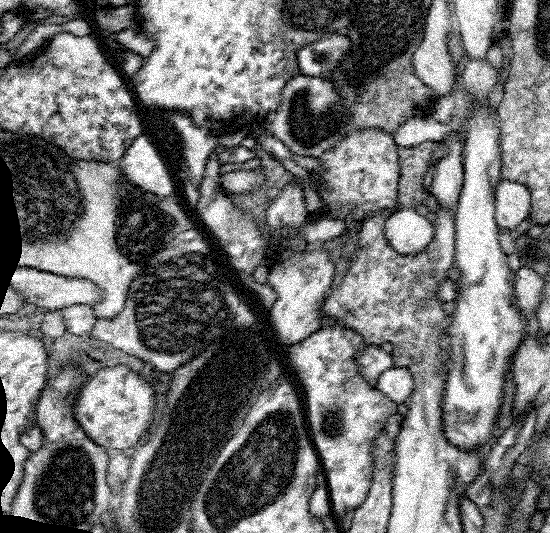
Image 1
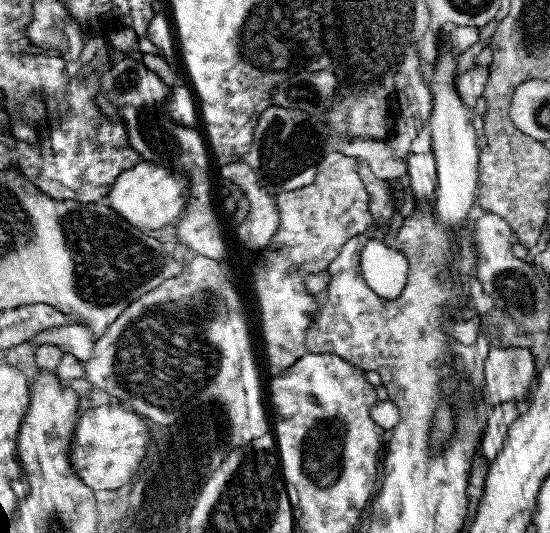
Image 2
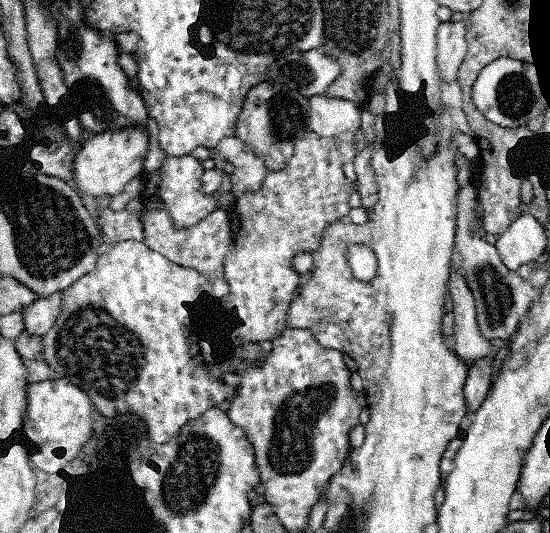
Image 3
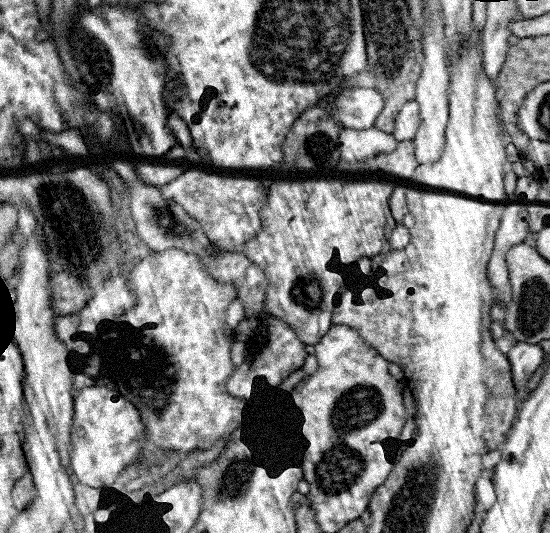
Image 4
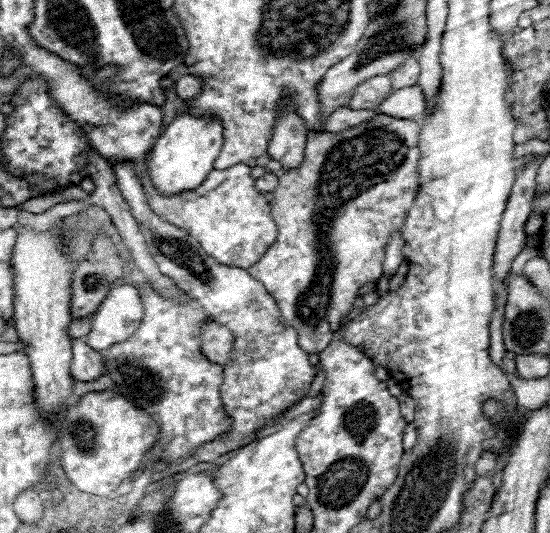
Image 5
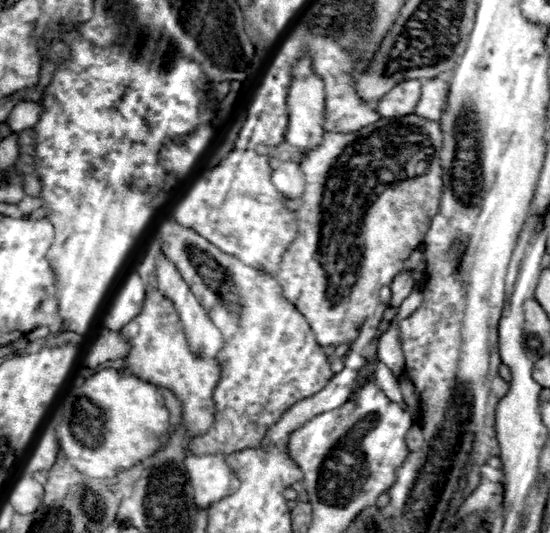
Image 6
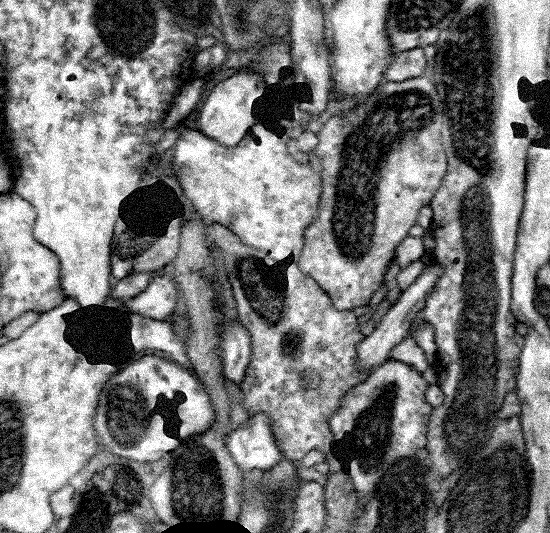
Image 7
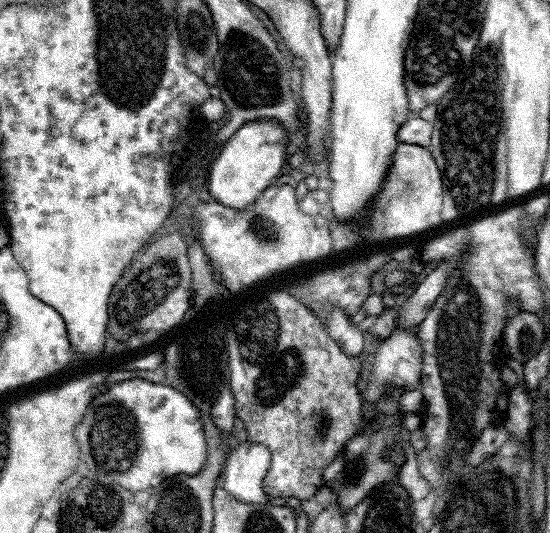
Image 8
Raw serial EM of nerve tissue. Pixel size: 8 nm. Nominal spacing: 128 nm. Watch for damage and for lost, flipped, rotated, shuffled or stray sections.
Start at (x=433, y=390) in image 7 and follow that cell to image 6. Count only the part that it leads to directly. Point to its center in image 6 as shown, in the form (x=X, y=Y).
(x=415, y=440)

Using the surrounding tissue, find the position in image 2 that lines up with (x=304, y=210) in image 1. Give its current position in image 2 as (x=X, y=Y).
(x=271, y=243)

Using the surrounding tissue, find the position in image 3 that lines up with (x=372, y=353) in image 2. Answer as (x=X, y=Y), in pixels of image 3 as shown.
(x=341, y=332)

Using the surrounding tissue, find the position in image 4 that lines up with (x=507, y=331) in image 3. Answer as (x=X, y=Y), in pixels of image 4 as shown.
(x=548, y=327)

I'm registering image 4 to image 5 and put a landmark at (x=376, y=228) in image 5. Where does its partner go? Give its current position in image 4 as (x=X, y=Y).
(x=376, y=208)

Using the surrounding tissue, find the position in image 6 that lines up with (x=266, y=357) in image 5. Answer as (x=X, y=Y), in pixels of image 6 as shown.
(x=274, y=353)

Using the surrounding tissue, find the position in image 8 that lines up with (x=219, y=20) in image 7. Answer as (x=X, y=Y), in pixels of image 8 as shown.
(x=222, y=76)

